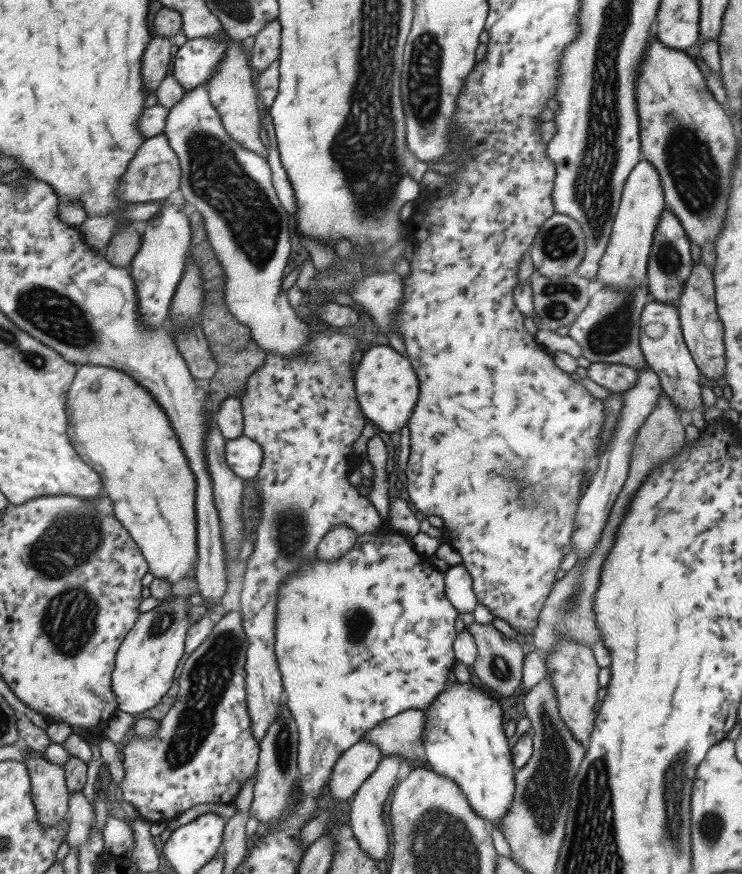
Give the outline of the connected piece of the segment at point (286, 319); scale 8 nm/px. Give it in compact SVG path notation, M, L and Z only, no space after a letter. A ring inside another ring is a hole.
M205 84L198 86L191 92L186 92L186 95L181 99L181 102L178 102L170 110L167 126L164 132L169 137L171 146L180 158L180 165L182 166L180 190L190 206L203 214L203 219L207 222L207 233L210 234L211 245L214 246L215 252L217 252L219 260L221 260L223 264L223 269L226 270L227 306L230 308L230 311L234 313L235 316L239 317L239 322L251 328L251 335L255 338L255 343L257 343L259 349L263 350L265 353L274 352L274 354L278 354L278 356L296 356L296 354L300 354L303 345L307 343L307 335L312 331L309 329L309 326L307 326L305 320L295 316L295 312L291 310L289 302L285 300L284 293L281 292L281 274L283 274L285 260L287 260L289 250L291 250L291 248L289 248L289 216L287 216L287 212L285 212L285 209L281 208L281 204L279 204L279 199L277 198L273 183L271 182L271 172L269 172L269 166L267 166L268 162L265 162L266 157L261 157L258 153L245 148L238 140L235 140L234 137L227 132L222 121L222 116L210 99L208 85Z

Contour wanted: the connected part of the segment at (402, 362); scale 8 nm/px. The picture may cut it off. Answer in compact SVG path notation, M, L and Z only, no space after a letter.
M372 346L362 353L354 372L354 393L357 404L367 421L387 434L407 424L417 398L417 380L407 357L389 346Z

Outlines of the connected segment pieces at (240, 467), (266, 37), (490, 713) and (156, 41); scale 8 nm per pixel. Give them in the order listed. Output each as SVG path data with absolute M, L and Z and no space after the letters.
M243 435L236 439L228 439L226 459L239 477L255 480L257 471L261 468L262 450L255 440Z
M273 19L254 36L254 47L250 56L253 67L257 72L264 71L277 60L279 51L280 24L278 19Z
M447 684L445 689L443 689L443 692L439 692L439 696L433 700L433 704L429 704L429 706L425 707L423 713L425 713L425 725L423 727L424 731L420 736L420 742L423 743L423 754L425 754L424 765L435 774L446 776L448 779L451 779L461 789L461 792L465 795L469 806L476 812L475 814L477 814L485 824L488 824L489 828L491 826L498 827L501 818L507 816L506 810L509 808L512 799L515 769L512 765L511 748L508 746L505 735L503 735L504 724L502 723L502 711L497 698L489 696L486 690L484 691L484 689L476 688L475 686L472 686L472 684Z
M156 36L146 48L142 60L143 91L151 92L153 96L153 92L167 78L171 60L173 60L173 39L167 36Z

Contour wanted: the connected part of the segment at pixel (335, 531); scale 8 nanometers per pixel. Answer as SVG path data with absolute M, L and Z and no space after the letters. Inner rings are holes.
M337 523L318 542L317 558L324 561L334 561L354 545L357 537L355 531L352 531L346 524Z

